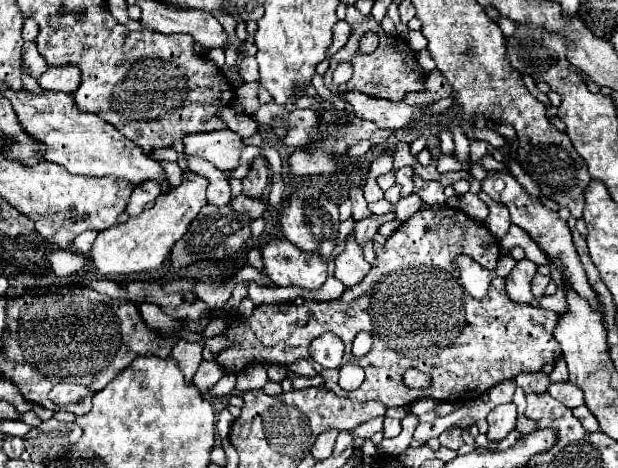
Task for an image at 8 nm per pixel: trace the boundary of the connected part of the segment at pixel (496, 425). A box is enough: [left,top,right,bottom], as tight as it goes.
[487,403,517,441]

